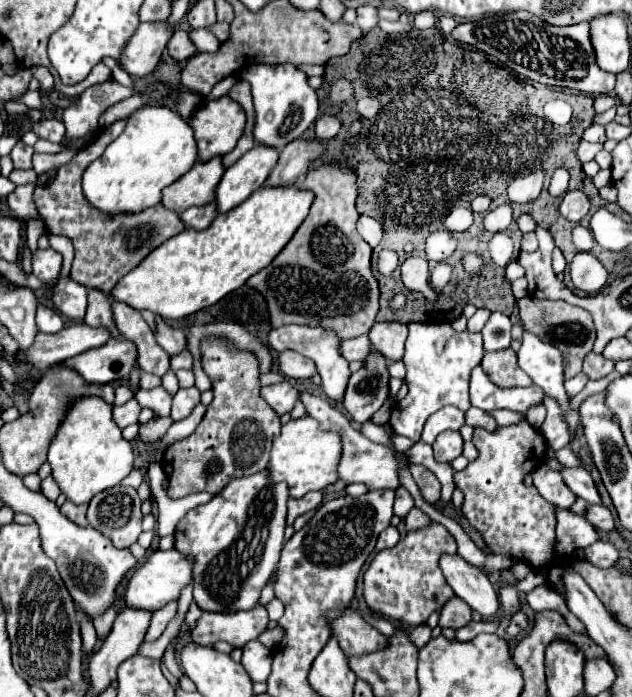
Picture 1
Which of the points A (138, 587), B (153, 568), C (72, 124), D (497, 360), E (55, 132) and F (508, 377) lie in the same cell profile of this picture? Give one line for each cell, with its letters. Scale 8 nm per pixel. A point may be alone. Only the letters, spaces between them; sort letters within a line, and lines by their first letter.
A B
C
D F
E

